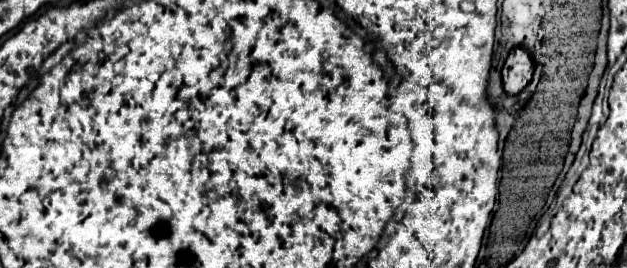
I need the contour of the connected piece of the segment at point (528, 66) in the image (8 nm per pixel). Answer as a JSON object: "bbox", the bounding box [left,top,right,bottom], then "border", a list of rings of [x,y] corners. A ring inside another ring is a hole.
{"bbox":[502,46,534,94],"border":[[[516,46],[508,58],[506,64],[502,68],[502,80],[504,80],[504,88],[508,94],[518,94],[532,78],[534,72],[534,62],[528,54],[528,50],[524,46]]]}

